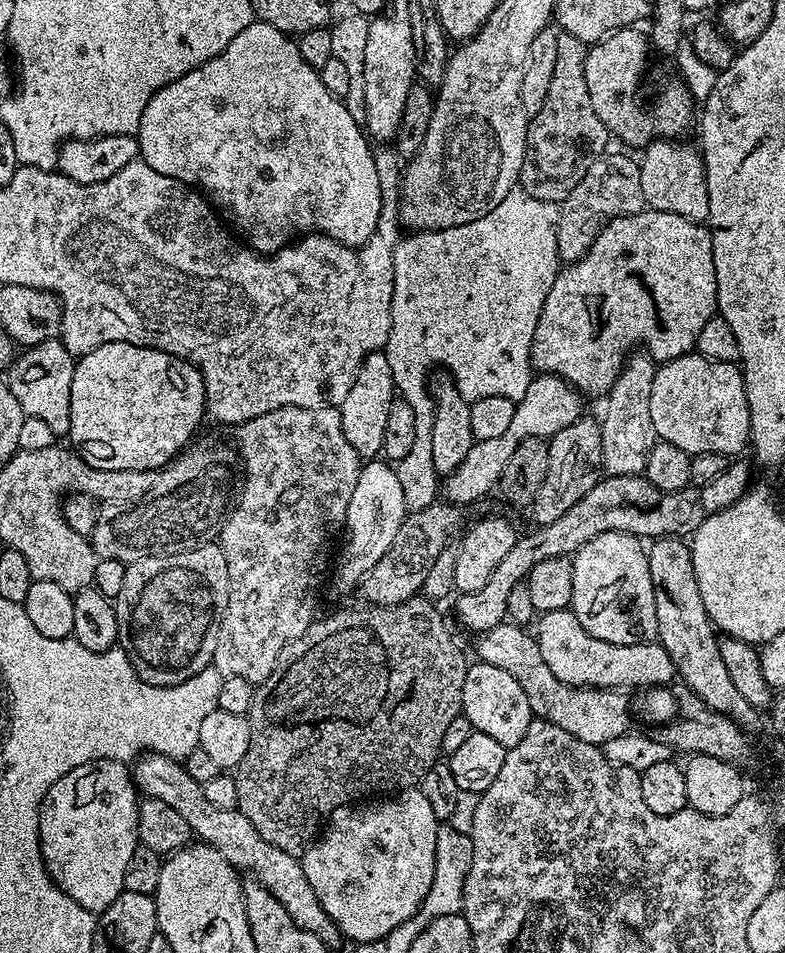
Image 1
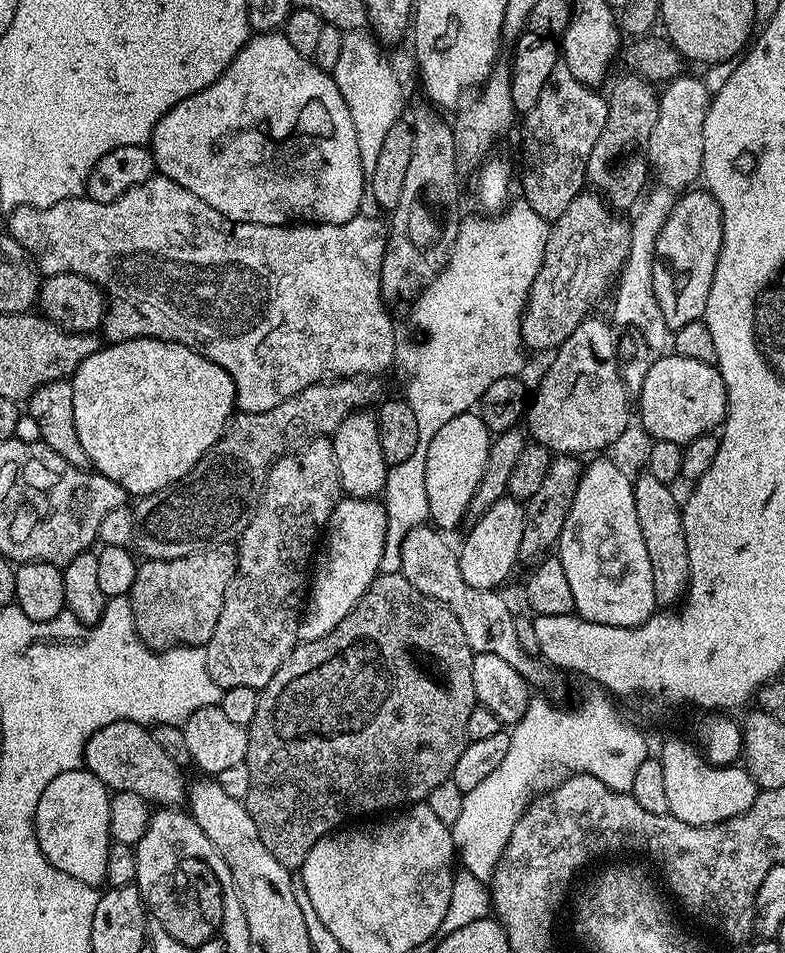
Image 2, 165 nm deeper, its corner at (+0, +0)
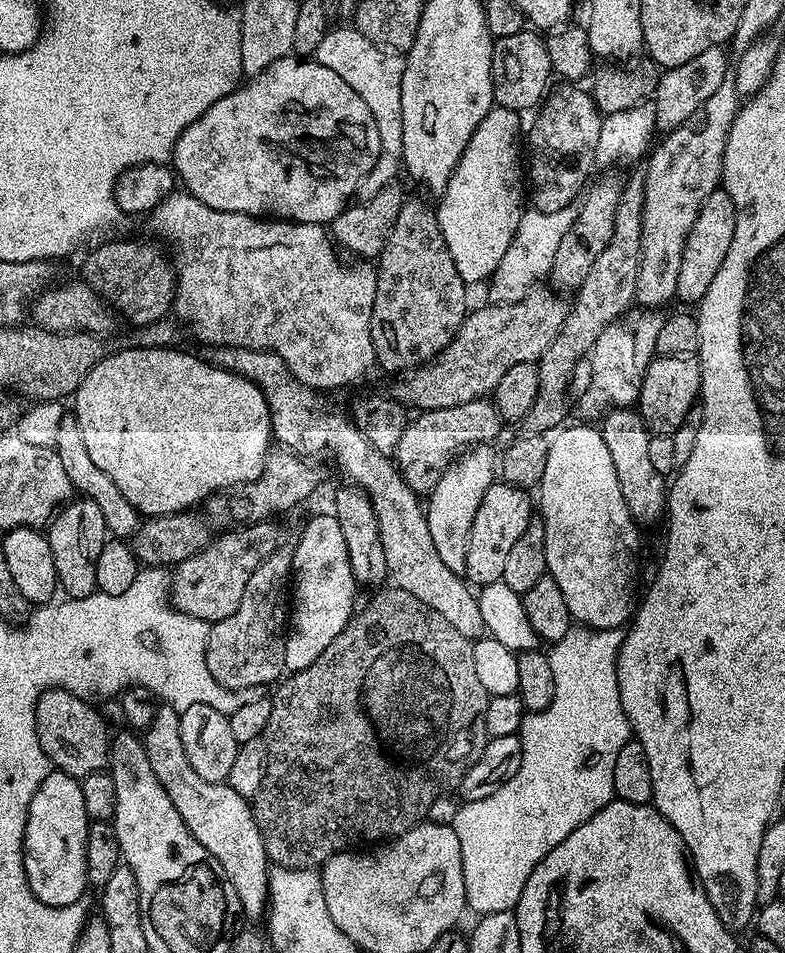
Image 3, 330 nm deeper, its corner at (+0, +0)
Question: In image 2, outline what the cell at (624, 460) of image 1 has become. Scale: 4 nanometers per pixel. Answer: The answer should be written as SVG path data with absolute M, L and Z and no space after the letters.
M649 187L643 193L638 207L631 213L633 216L630 216L632 225L630 254L620 268L620 275L614 284L616 301L612 304L612 316L610 315L611 323L621 333L624 331L628 335L628 344L621 343L618 352L622 357L619 361L620 377L624 379L624 385L632 394L639 393L642 382L646 382L646 373L650 370L650 366L654 366L658 358L669 355L674 335L673 328L666 326L666 317L658 307L658 298L654 294L654 282L652 281L652 264L656 261L658 234L666 218L672 213L674 192L671 188L655 187Z

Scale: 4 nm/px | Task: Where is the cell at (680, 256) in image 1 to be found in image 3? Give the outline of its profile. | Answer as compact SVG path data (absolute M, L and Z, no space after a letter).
M723 190L711 192L702 202L702 210L698 210L698 218L686 238L686 246L682 250L682 266L678 270L678 286L676 296L684 299L688 306L699 305L700 299L710 290L710 282L722 270L722 262L730 250L730 242L734 242L734 226L736 225L736 207L734 198Z

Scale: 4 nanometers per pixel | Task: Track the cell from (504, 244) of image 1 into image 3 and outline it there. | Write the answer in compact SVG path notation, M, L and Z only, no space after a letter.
M332 26L318 45L314 59L326 66L326 70L334 70L334 74L338 74L350 90L360 95L378 125L381 153L385 157L397 155L402 146L402 74L405 57L399 51L381 48L379 44L370 42L370 38L354 26Z

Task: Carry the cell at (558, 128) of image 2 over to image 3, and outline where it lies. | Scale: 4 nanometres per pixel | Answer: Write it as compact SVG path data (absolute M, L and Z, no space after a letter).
M580 86L564 87L568 88L551 93L552 101L550 96L535 113L532 129L526 132L527 147L528 144L532 147L532 157L529 155L526 160L526 180L530 185L531 207L539 212L557 212L573 207L589 183L592 167L598 164L596 147L602 123L600 108L591 91L584 89L583 92Z

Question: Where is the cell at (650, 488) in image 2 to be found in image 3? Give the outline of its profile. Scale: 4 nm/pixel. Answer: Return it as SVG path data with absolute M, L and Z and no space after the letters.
M613 408L603 417L599 425L606 450L614 461L614 470L618 473L618 486L622 486L622 498L632 512L632 519L637 525L646 528L665 519L668 502L666 477L658 474L658 469L649 457L650 433L641 418L639 411L632 408Z

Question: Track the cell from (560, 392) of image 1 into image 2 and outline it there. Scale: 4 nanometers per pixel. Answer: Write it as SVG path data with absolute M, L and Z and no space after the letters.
M589 318L581 322L580 325L574 330L574 334L570 334L570 338L566 338L566 342L562 342L560 347L555 349L554 355L556 356L552 360L552 365L548 368L548 373L540 380L540 385L537 386L536 392L531 393L530 403L526 409L526 425L528 424L527 431L532 431L531 439L537 444L544 445L545 448L551 450L556 454L581 454L580 452L596 452L592 454L600 454L605 450L608 450L612 443L618 439L619 435L624 430L629 428L631 418L634 416L634 408L628 405L628 399L630 399L630 393L628 387L624 385L624 379L620 377L620 365L616 359L618 356L618 339L616 340L617 333L614 331L613 325L609 323L607 319L595 320L595 318Z

